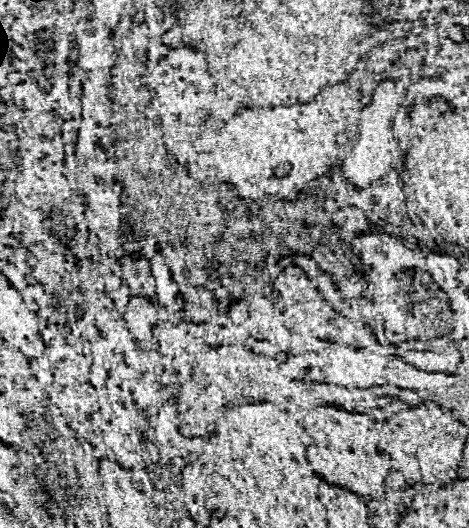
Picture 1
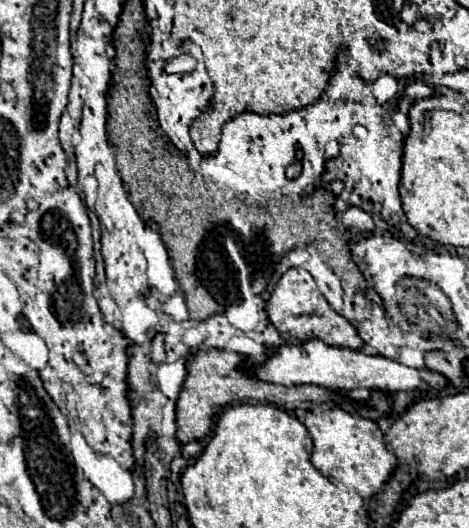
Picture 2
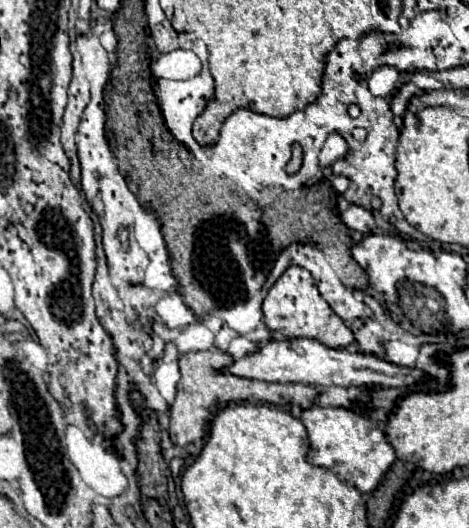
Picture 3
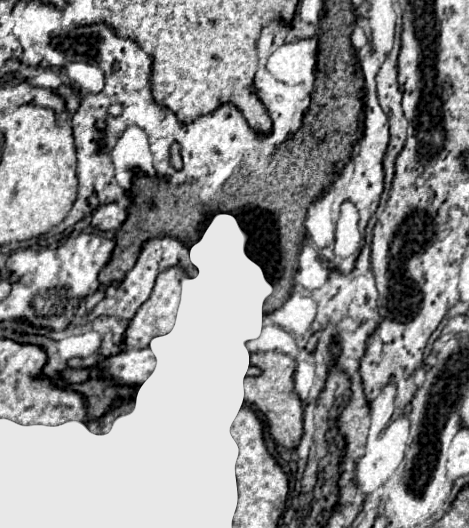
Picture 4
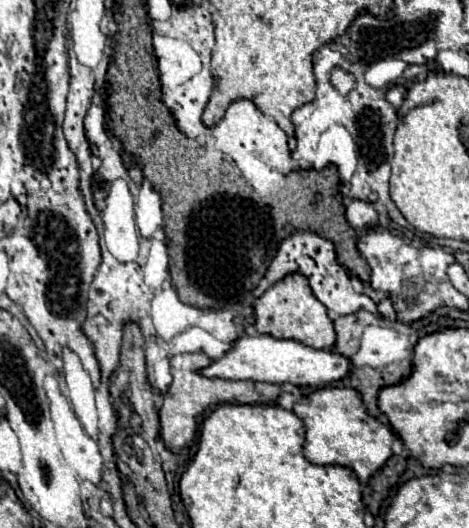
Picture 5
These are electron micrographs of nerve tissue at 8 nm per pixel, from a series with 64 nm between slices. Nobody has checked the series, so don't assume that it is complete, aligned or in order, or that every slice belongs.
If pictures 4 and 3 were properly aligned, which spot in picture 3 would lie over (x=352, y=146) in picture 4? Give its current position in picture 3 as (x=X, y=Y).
(x=116, y=146)

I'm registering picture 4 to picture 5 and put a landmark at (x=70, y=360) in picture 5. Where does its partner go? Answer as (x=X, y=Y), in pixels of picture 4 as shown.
(x=398, y=360)

